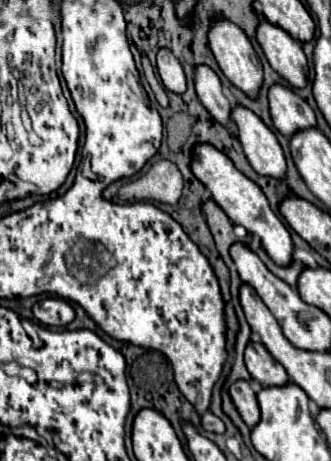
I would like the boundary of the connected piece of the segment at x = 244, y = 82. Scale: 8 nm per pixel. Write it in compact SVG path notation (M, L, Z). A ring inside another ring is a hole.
M219 21L209 33L209 41L225 77L249 99L257 99L263 85L263 67L247 35L231 21Z

